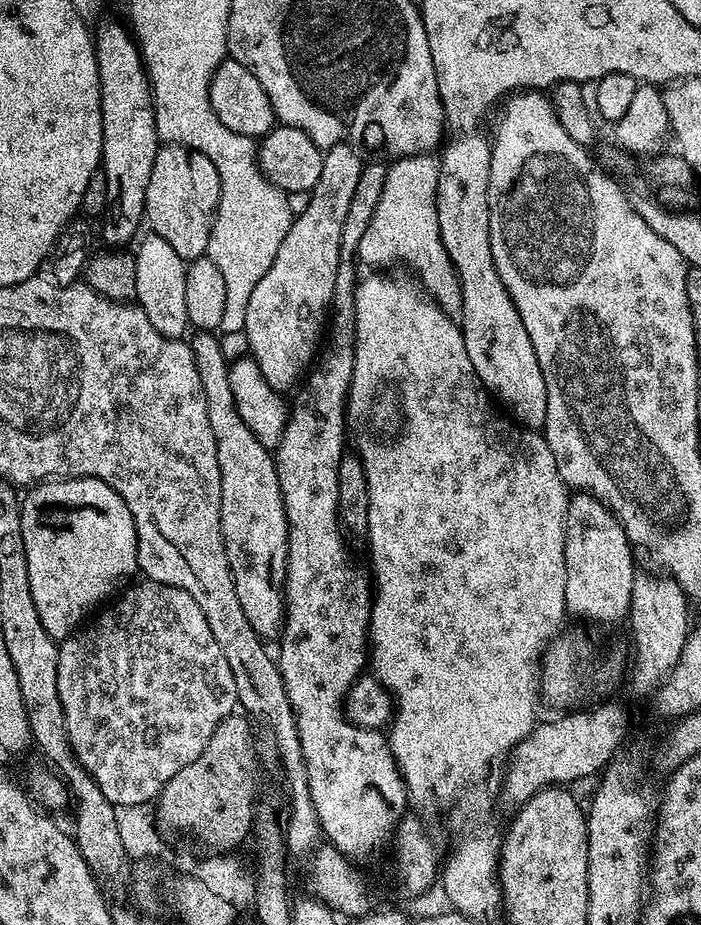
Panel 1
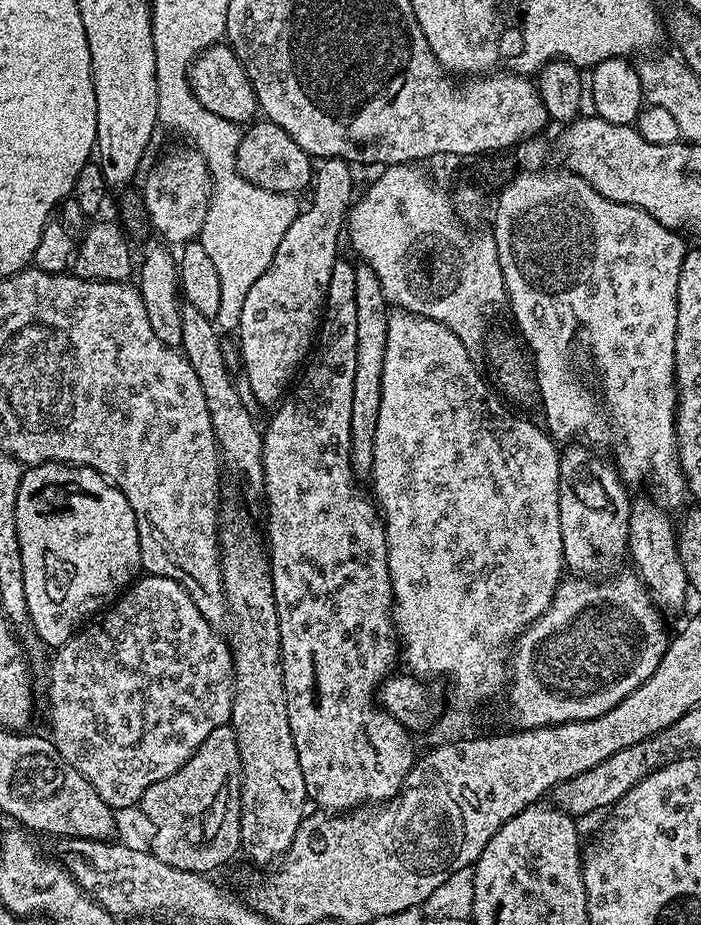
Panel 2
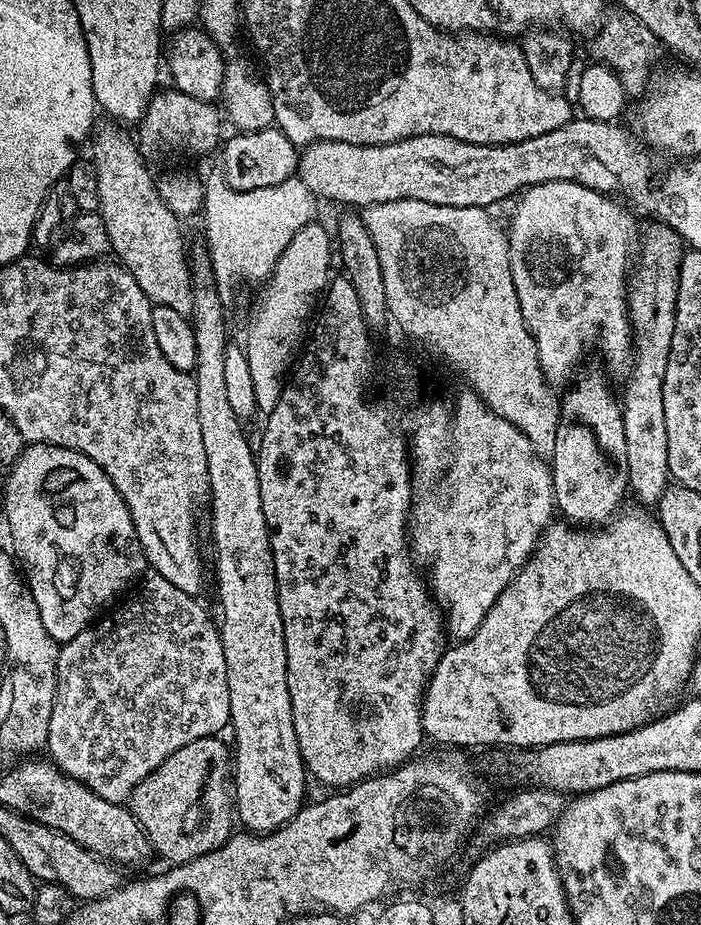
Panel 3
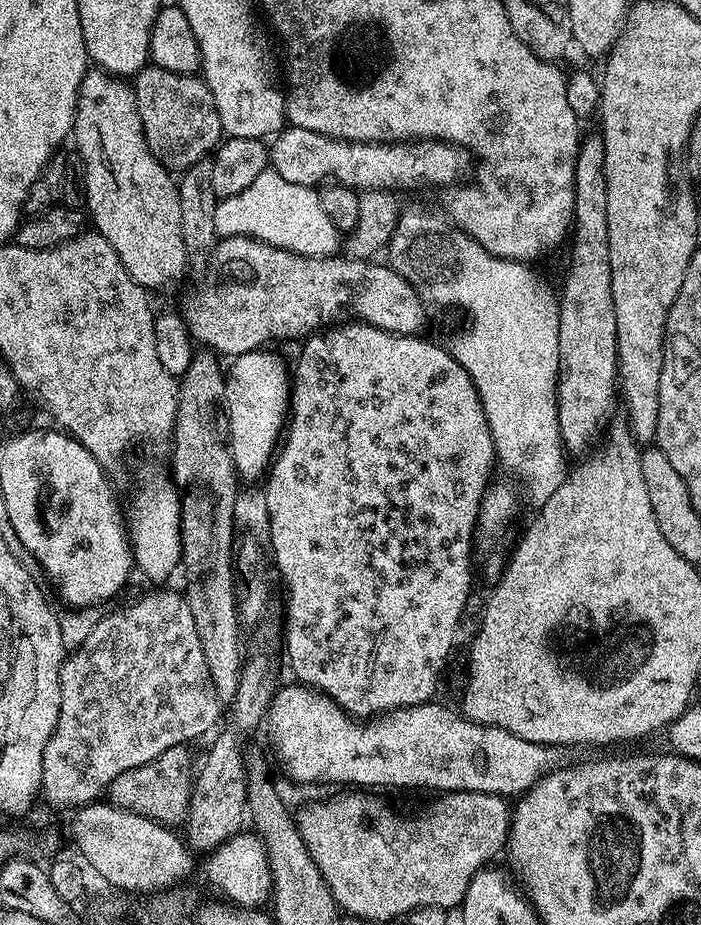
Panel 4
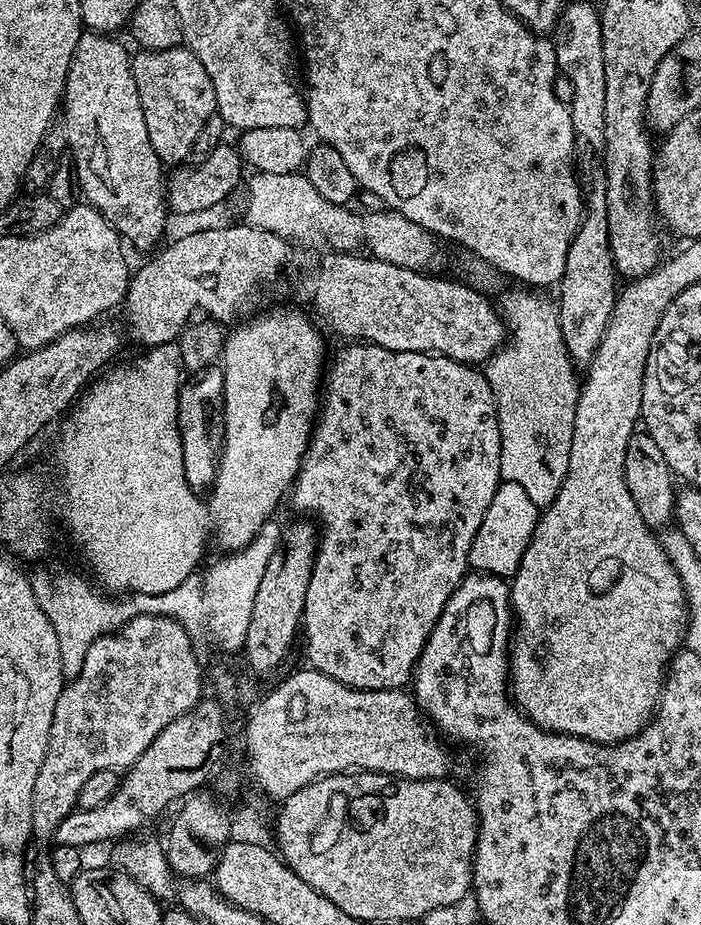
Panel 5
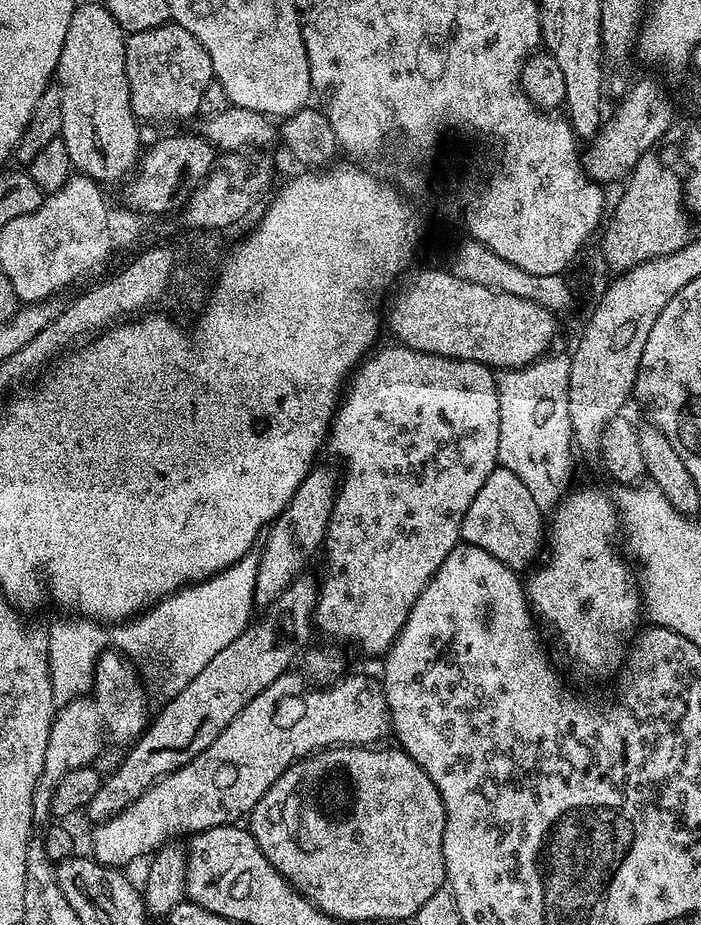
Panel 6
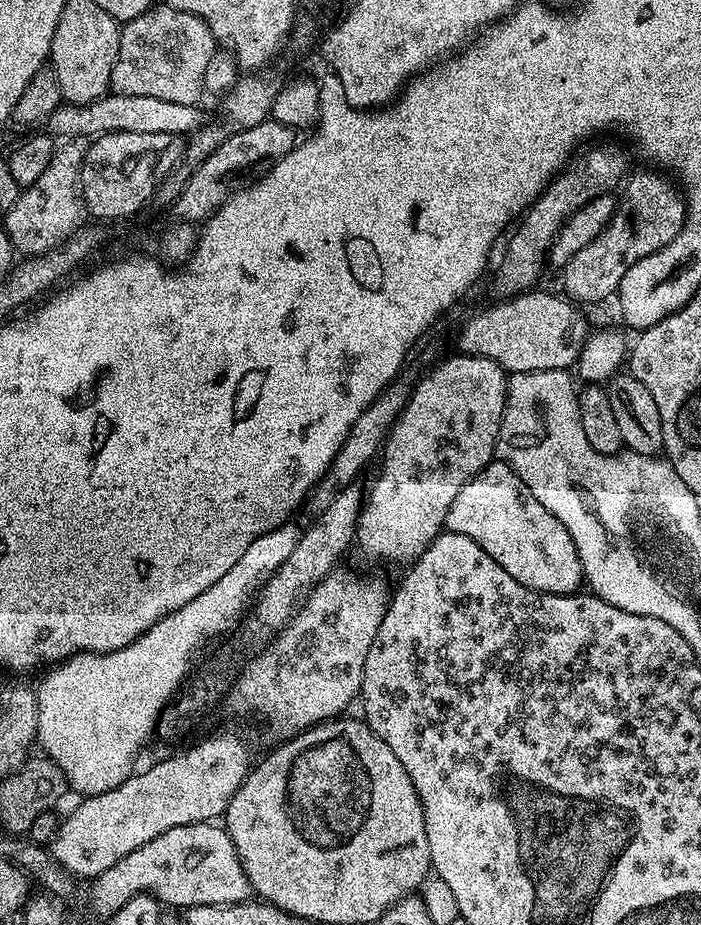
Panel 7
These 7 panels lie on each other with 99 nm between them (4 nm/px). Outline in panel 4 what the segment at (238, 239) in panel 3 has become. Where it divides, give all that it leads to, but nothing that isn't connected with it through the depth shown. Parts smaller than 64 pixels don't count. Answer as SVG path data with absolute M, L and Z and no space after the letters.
M269 171L254 178L242 194L220 200L216 205L214 226L217 237L249 236L274 248L298 252L302 256L334 256L341 251L342 234L322 210L320 193L316 188L286 182L282 174Z

